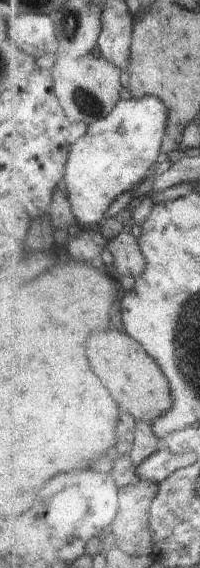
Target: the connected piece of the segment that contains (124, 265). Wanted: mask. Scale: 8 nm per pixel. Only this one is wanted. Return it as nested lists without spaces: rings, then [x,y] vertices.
[[[123,231],[117,239],[110,242],[109,248],[114,256],[113,269],[119,269],[123,273],[133,271],[133,273],[137,273],[136,279],[140,278],[147,270],[148,263],[145,253],[142,251],[140,239],[135,237],[131,231]]]

